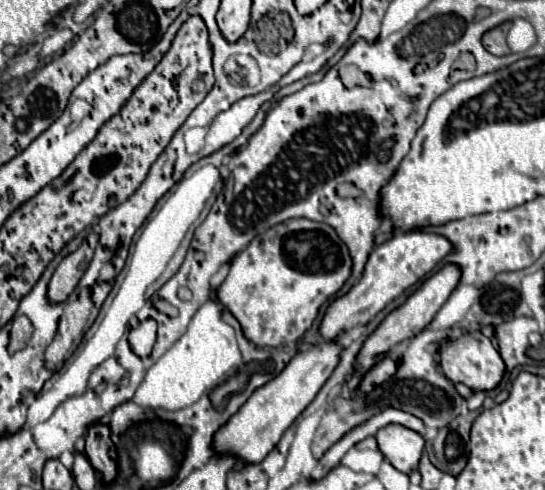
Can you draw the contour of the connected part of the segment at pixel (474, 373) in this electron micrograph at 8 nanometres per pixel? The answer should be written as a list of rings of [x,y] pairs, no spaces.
[[[480,331],[464,333],[456,341],[444,341],[438,351],[440,351],[440,367],[442,367],[444,375],[452,383],[468,385],[472,391],[490,391],[490,389],[494,389],[500,383],[500,379],[504,375],[504,369],[506,369],[500,353],[492,345],[492,341],[488,337],[484,337]]]

